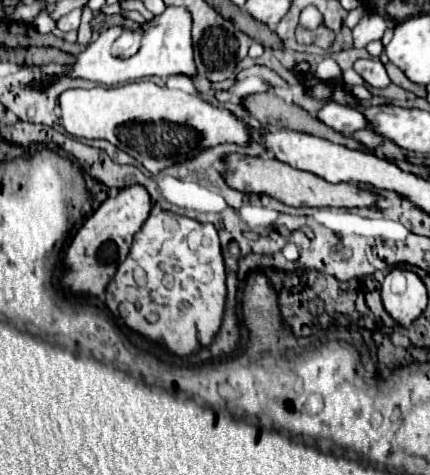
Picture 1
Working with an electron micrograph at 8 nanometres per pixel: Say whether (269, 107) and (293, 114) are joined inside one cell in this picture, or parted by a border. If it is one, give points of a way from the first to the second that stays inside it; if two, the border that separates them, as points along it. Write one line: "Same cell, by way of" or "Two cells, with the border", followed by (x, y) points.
Same cell, by way of (281, 108)

